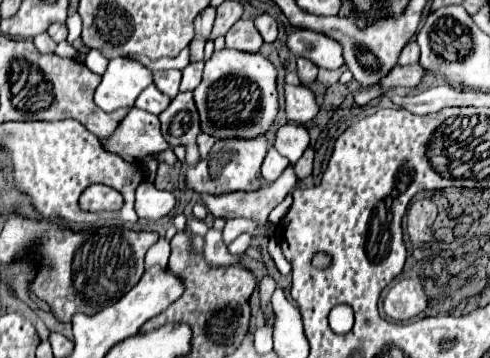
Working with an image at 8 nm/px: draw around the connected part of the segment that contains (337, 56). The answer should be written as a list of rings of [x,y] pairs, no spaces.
[[[297,30],[297,32],[289,34],[287,46],[295,56],[309,58],[319,68],[337,70],[337,68],[345,66],[343,46],[337,40],[333,40],[321,32]]]

